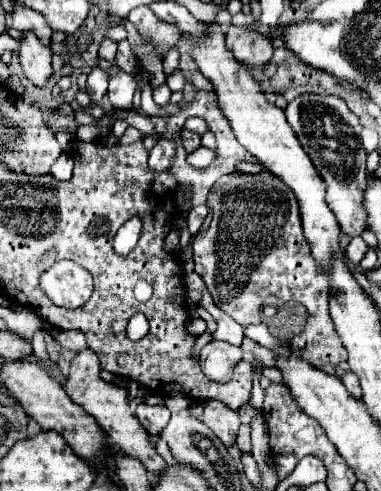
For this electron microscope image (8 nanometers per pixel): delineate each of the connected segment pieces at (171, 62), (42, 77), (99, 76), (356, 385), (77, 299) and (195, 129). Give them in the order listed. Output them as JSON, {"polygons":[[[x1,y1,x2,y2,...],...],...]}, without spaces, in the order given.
{"polygons":[[[172,48,163,57,163,71,165,76,171,75,179,67,180,56,177,49]],[[24,33,18,39,18,59,24,75,36,87,44,87,52,75,52,49,48,45,42,45,34,33]],[[94,67,88,75,88,85,86,85,90,101,96,105,106,95,106,89,108,89,108,73,100,67]],[[348,370,342,379,343,384,349,393,356,399,361,399,362,397,362,389,360,387,360,381,356,374,352,373]],[[58,261,40,277,46,297,60,307,82,307,92,295,92,275,74,261]],[[189,117,184,124,184,127,188,129,188,131,192,131,192,133,198,133,198,135,204,135,206,131,208,131,208,125,206,125,206,121,201,117]]]}

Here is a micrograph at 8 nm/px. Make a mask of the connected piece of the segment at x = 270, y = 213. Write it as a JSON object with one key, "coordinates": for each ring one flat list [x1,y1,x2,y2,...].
{"coordinates":[[270,171,260,173,230,173,228,181,224,185,218,185,208,195,208,219,204,219,202,231,196,235,192,243,194,251,194,263,196,273,204,279,208,285,208,291,212,293,216,305,228,313,234,321,244,325,258,325,262,321,262,307,268,297,278,297,282,301,296,299,308,309,308,323,304,331,290,341,292,349,302,349,304,357,312,365,338,365,346,361,346,349,336,335,334,323,328,315,328,295,330,295,330,283,326,277,318,273,318,265,310,253,310,247,304,241,304,233,300,227,300,213,298,213,298,201,294,199,294,193]]}

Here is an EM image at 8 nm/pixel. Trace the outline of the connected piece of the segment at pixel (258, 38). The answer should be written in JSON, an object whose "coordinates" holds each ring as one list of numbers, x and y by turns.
{"coordinates":[[230,25,225,41,227,48,243,65,262,67,272,59,272,41,249,27]]}

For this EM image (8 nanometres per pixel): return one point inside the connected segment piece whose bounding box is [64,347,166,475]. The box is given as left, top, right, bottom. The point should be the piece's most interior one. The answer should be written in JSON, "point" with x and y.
{"point":[108,404]}

